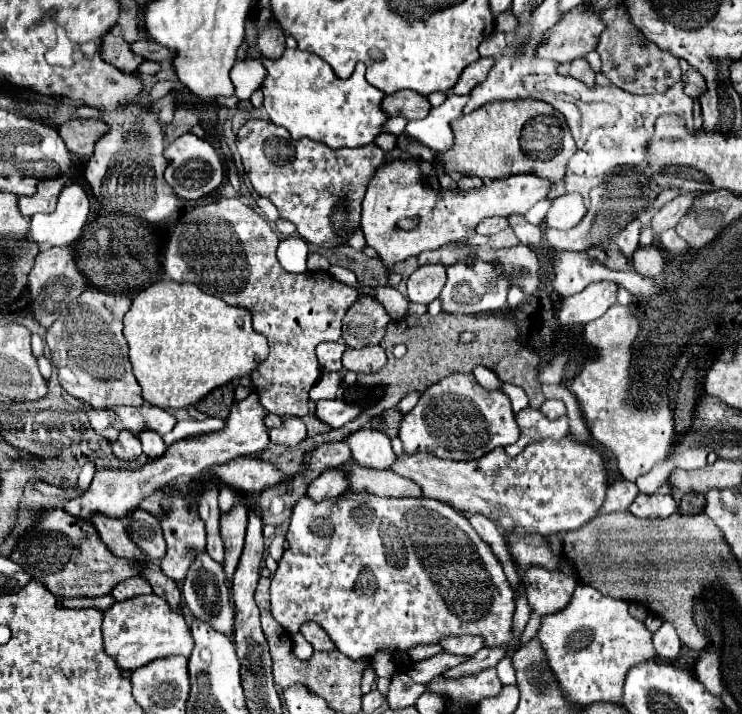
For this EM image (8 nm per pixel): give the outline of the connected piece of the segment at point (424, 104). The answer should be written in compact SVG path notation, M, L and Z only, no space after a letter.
M399 90L383 98L383 110L387 116L403 116L407 120L425 118L429 114L429 100L413 90Z

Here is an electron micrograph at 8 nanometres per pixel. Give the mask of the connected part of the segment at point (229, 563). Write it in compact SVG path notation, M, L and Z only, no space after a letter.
M235 504L229 514L221 514L221 538L225 544L225 560L223 570L227 574L227 580L233 580L233 574L237 570L237 562L243 554L245 544L245 530L247 530L247 506Z

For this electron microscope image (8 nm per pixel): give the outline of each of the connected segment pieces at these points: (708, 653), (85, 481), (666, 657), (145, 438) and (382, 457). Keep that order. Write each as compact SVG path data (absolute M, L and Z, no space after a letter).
M705 650L695 666L695 676L705 684L705 688L713 694L721 694L721 674L719 674L719 658L713 650Z
M87 462L87 464L81 468L81 474L79 474L79 484L77 484L81 494L89 488L89 484L91 484L91 480L93 480L93 474L95 474L95 466L93 466L91 462Z
M663 622L663 626L653 634L653 646L657 650L657 658L663 662L673 662L679 656L681 642L675 632L675 628L669 622Z
M147 430L147 432L143 432L141 436L141 444L143 444L143 452L147 454L147 458L159 458L161 454L165 454L167 452L167 446L165 446L165 442L161 440L161 436L159 434L155 434L155 432L151 432L151 430Z
M371 428L357 430L355 434L349 436L347 444L351 446L355 462L363 468L391 470L393 462L397 460L391 448L391 440L379 430Z

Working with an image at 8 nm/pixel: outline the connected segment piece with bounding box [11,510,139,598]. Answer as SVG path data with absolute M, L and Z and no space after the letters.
M45 510L39 526L19 540L11 560L23 566L23 570L35 580L41 580L55 596L67 598L103 596L109 594L117 582L139 574L129 560L117 558L107 550L93 524L83 522L65 510Z

